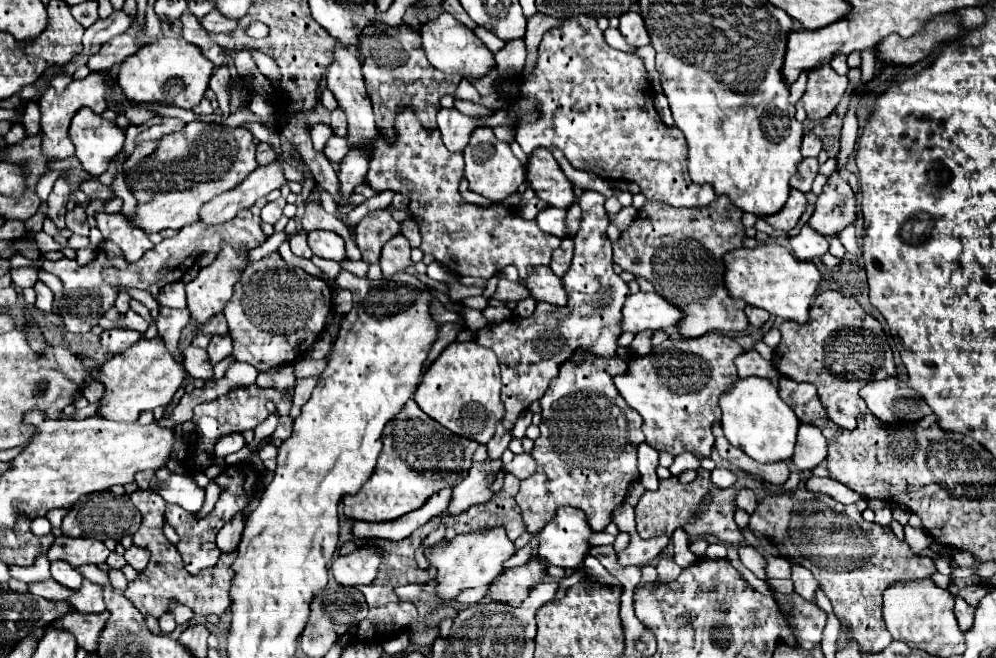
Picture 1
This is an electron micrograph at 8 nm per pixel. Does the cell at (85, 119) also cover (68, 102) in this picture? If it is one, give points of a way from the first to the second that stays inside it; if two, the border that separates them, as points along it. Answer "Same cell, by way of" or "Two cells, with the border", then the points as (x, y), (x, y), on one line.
Two cells, with the border (75, 154), (75, 146), (70, 140), (69, 129), (76, 112), (88, 107), (96, 114), (102, 115)

